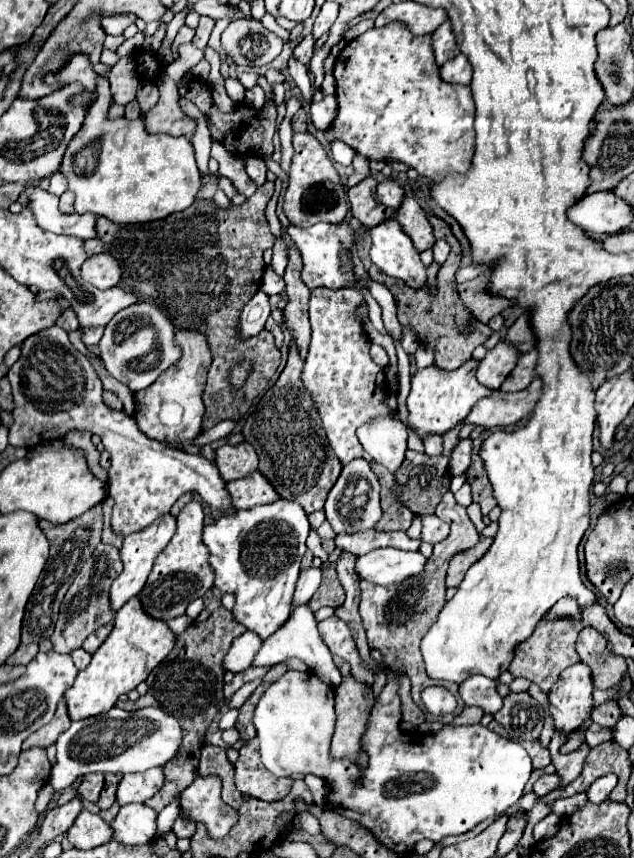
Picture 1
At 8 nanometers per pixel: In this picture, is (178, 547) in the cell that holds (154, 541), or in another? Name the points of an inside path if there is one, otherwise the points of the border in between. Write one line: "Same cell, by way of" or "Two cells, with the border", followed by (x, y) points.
Two cells, with the border (138, 596), (143, 590), (145, 583), (147, 583), (157, 557), (167, 547), (175, 534), (176, 517)

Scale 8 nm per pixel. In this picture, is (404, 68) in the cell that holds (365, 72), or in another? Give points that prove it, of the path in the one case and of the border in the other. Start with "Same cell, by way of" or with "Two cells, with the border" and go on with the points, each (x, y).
Same cell, by way of (382, 81)

